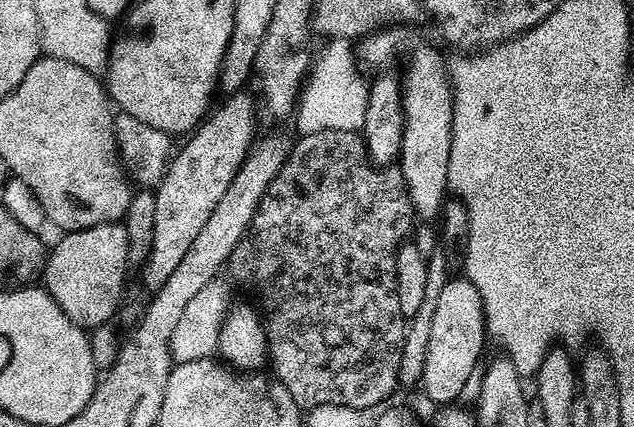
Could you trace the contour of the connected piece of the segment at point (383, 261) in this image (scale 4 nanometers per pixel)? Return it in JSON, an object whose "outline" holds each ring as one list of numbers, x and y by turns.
{"outline":[[327,129,317,133,306,133,299,138,301,141,291,146,284,166,270,183,268,190,262,195,258,207,254,211,252,221,240,242,234,247,230,258,230,270,236,281,244,285,253,285,261,297,259,312,264,322,264,334,268,336,268,361,271,372,277,381,281,381,290,391,294,403,305,410,315,405,341,405,367,411,383,406,395,389,400,379,402,363,402,347,406,332,406,319,402,315,402,307,398,307,396,298,396,252,409,240,414,229,414,210,408,189,404,185,404,177,396,167,377,167,368,159,368,149,364,138,356,131]]}

